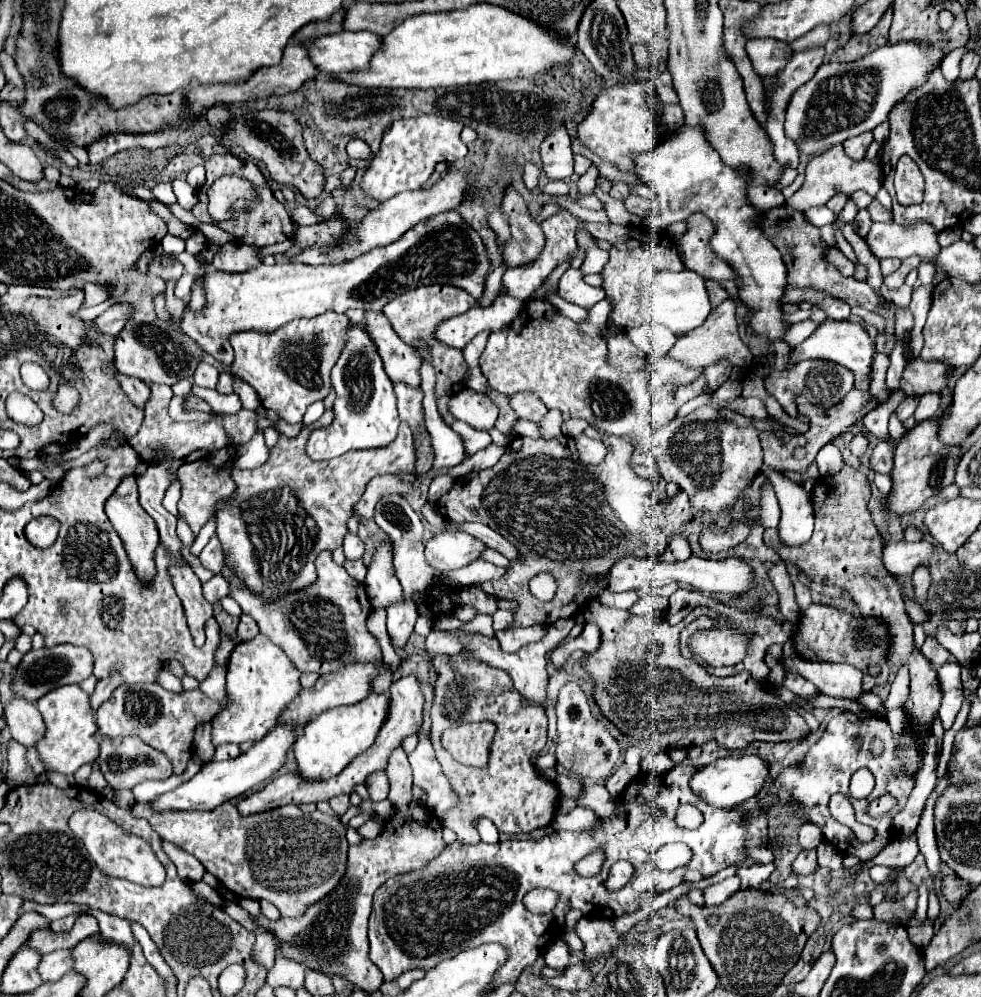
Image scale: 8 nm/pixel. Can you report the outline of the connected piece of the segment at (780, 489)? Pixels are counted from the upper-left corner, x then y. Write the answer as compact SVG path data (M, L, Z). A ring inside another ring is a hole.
M762 465L762 473L770 477L776 497L780 501L782 517L778 523L778 537L786 547L798 547L812 537L814 531L814 511L806 491L782 477L778 471Z

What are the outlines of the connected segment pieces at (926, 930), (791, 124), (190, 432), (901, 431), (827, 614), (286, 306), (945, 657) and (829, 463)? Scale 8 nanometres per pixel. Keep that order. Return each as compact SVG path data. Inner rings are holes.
M912 917L906 929L908 929L910 941L912 941L920 951L924 951L924 949L926 949L926 945L930 943L930 939L932 939L932 935L934 935L932 921L928 921L928 919L926 919L924 923L918 923L918 921Z
M902 41L896 45L884 45L882 49L852 61L852 63L824 63L818 67L818 73L802 85L800 89L794 91L794 97L790 99L788 111L786 111L786 135L792 137L798 143L800 153L806 155L816 155L826 149L830 149L836 143L842 143L858 133L872 131L878 123L886 121L888 113L892 107L914 87L922 85L926 81L926 73L930 73L946 51L942 49L922 49L914 41Z
M152 385L150 390L150 401L146 403L146 409L144 409L144 413L146 413L144 423L142 423L138 435L128 439L130 447L136 449L136 453L142 457L144 463L154 463L164 453L170 453L172 457L182 459L194 449L206 449L210 453L210 451L216 451L216 449L222 449L228 445L246 445L256 435L256 413L254 411L240 409L234 415L212 413L210 421L206 421L206 423L176 423L170 419L168 414L168 406L174 396L171 387Z
M895 412L890 416L888 429L890 437L894 437L894 441L897 443L902 441L902 437L906 437L906 429L902 427L902 423L898 423L898 417Z
M810 605L802 615L794 635L794 647L798 657L808 661L830 661L830 663L848 663L864 673L864 691L874 689L876 685L886 685L888 679L888 663L886 663L886 645L888 645L888 629L880 625L876 619L854 617L846 611ZM870 665L880 665L880 675L872 677L868 673Z
M446 211L432 219L426 219L412 229L408 229L398 241L372 249L370 253L364 253L356 257L354 261L344 261L342 265L302 265L302 263L282 263L274 267L260 265L256 269L250 269L246 273L228 273L228 271L216 271L212 265L206 271L204 277L204 291L206 291L206 307L200 315L190 313L190 309L184 311L184 317L178 323L178 327L184 329L188 337L192 337L206 353L214 355L224 365L230 365L234 359L234 351L230 345L230 335L240 331L262 331L270 333L274 329L280 329L282 325L298 319L298 317L316 317L326 311L334 313L346 313L348 309L370 309L370 311L382 311L382 307L392 301L394 297L416 289L420 285L454 285L464 291L468 291L474 299L484 299L484 273L490 269L490 259L486 253L486 247L480 239L480 235L460 217L458 211Z
M932 635L926 637L926 641L924 641L924 645L922 645L922 655L932 663L934 669L938 669L938 667L940 667L942 663L946 663L946 661L954 661L954 655L948 653Z
M828 443L826 447L820 449L818 457L816 457L816 465L820 473L838 473L838 469L842 469L844 459L840 449L834 443Z

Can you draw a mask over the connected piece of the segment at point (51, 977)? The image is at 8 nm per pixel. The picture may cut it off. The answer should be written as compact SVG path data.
M60 949L60 951L44 955L42 961L40 961L40 965L38 965L40 977L44 981L58 981L64 973L68 973L72 969L74 969L72 953L66 951L66 949Z

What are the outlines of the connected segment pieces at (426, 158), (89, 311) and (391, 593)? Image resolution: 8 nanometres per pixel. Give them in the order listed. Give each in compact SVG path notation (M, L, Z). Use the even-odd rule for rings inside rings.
M420 115L414 119L398 119L392 123L390 131L384 133L380 153L372 159L366 175L364 175L364 191L374 201L383 203L402 191L420 189L426 179L432 175L436 163L446 161L454 163L466 157L468 147L460 139L462 125L438 115Z
M110 297L103 303L100 303L99 305L89 308L81 308L80 311L76 313L76 317L80 317L80 319L82 319L83 321L92 321L114 304L115 300L112 297Z
M384 539L374 549L364 587L372 607L388 607L394 601L402 599L402 587L392 569L392 541Z

